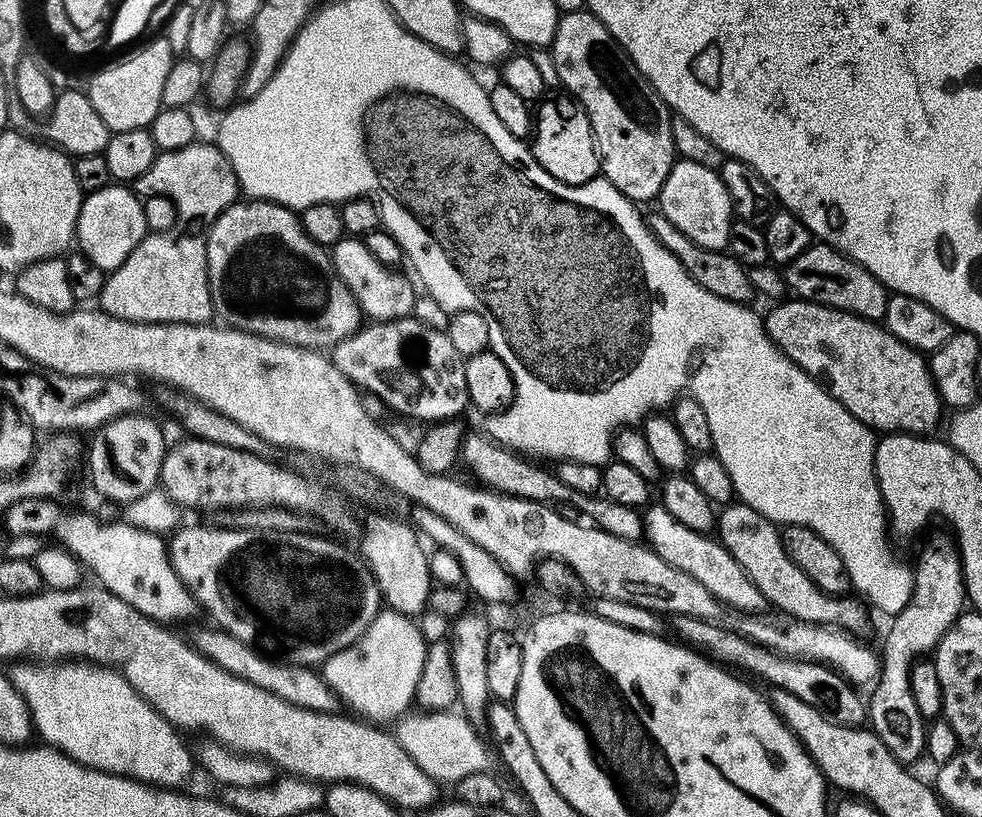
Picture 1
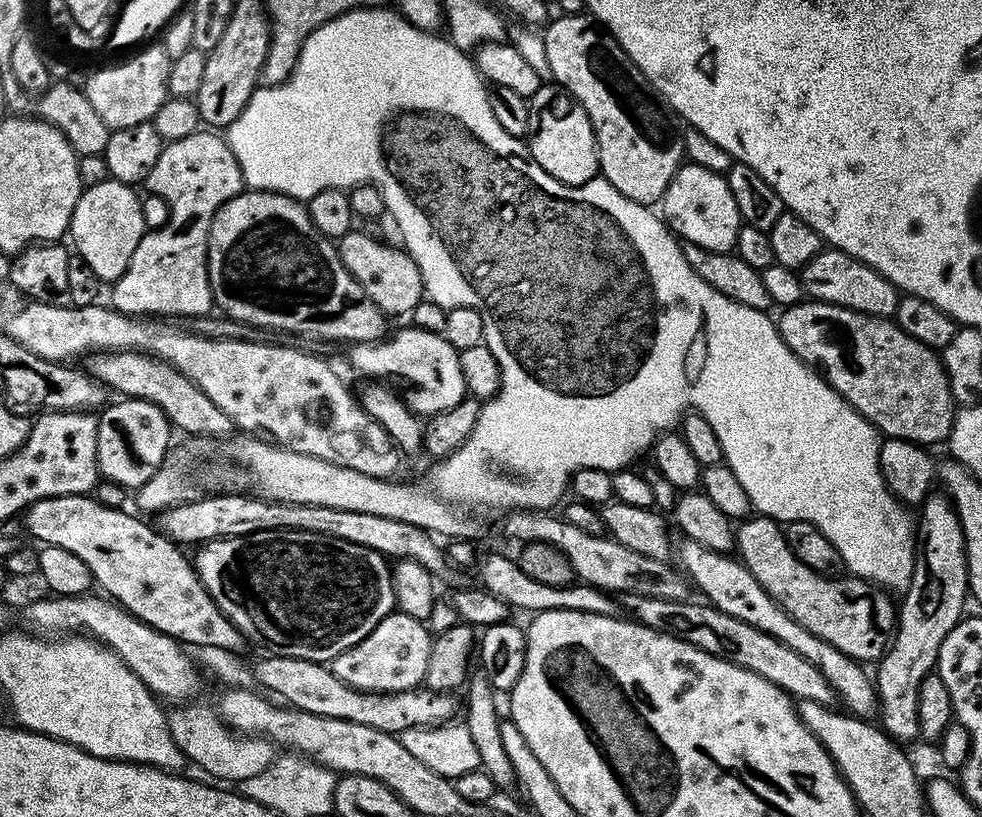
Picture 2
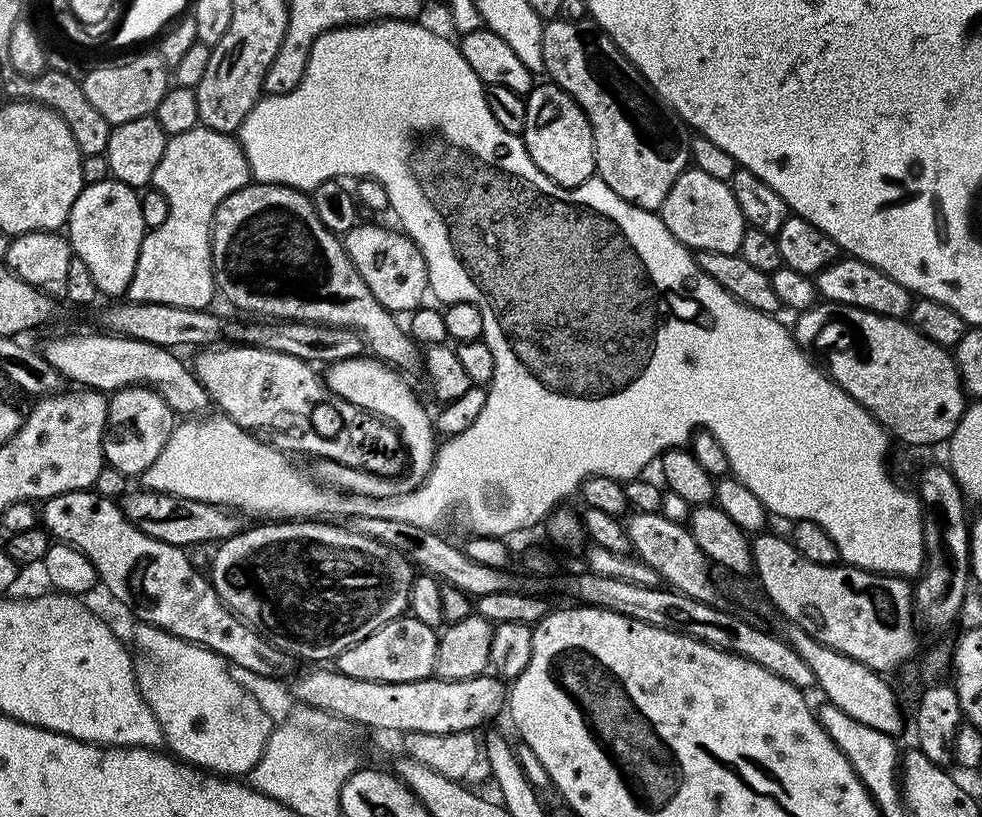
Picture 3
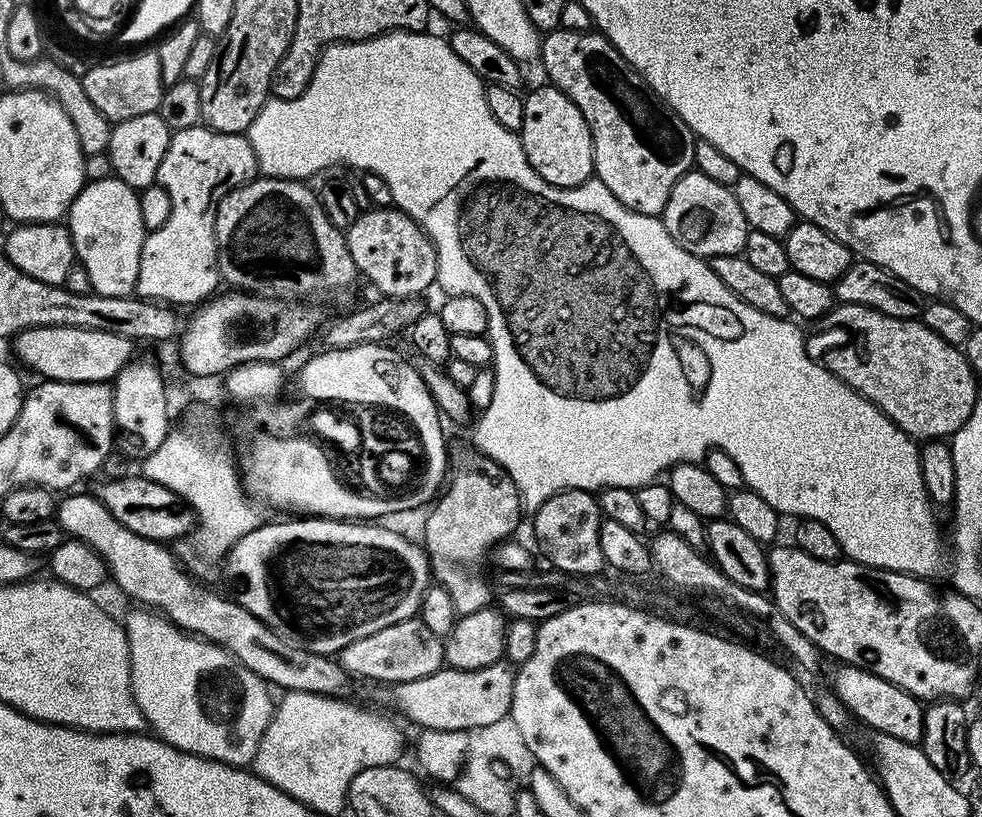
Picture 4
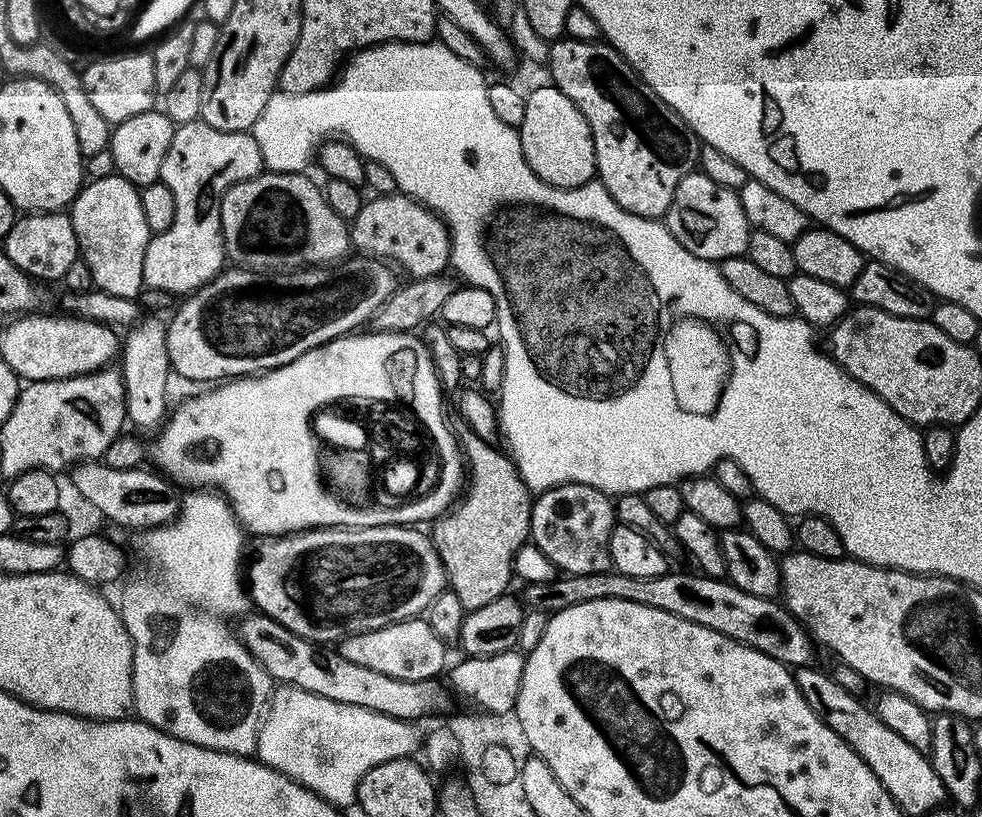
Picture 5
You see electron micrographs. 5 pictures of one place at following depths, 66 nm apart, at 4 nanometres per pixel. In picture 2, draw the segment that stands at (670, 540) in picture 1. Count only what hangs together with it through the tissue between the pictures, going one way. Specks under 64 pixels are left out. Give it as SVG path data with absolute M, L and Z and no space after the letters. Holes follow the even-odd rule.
M681 539L679 543L674 548L675 563L679 565L683 575L691 581L694 588L694 583L696 583L697 590L704 595L701 597L707 603L722 610L722 614L730 614L730 618L738 618L774 638L778 638L778 642L790 646L790 650L794 650L798 654L802 654L802 658L806 658L806 662L814 662L814 666L818 666L822 670L826 682L830 682L830 686L836 691L839 703L851 715L861 718L872 718L877 715L878 701L873 677L869 673L867 676L860 669L863 667L846 654L842 654L842 650L838 650L834 646L830 646L830 642L810 634L810 630L806 630L806 626L794 622L794 618L790 618L788 611L778 602L774 602L774 598L770 598L770 594L766 594L766 590L762 590L762 586L758 586L758 578L754 578L754 574L750 574L747 566L740 563L735 555L706 550L693 540Z

